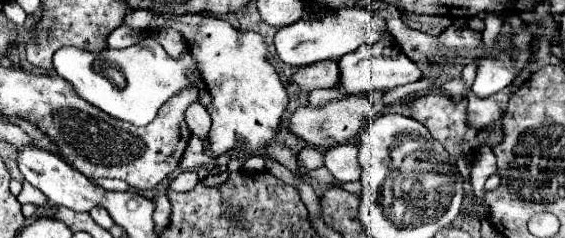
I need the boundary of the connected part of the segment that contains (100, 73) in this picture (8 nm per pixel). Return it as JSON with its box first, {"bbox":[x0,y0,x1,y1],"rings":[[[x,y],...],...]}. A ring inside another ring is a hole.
{"bbox":[53,38,207,126],"rings":[[[145,38],[143,42],[123,48],[123,50],[101,50],[101,52],[87,52],[75,46],[65,46],[55,52],[53,56],[57,76],[69,80],[79,96],[83,96],[89,104],[97,106],[105,114],[131,122],[135,126],[147,126],[155,116],[157,110],[179,90],[183,88],[197,88],[205,92],[207,86],[201,80],[201,72],[197,70],[195,58],[185,52],[179,58],[171,58],[159,42],[153,38]],[[193,70],[199,82],[191,82],[187,72]]]}

